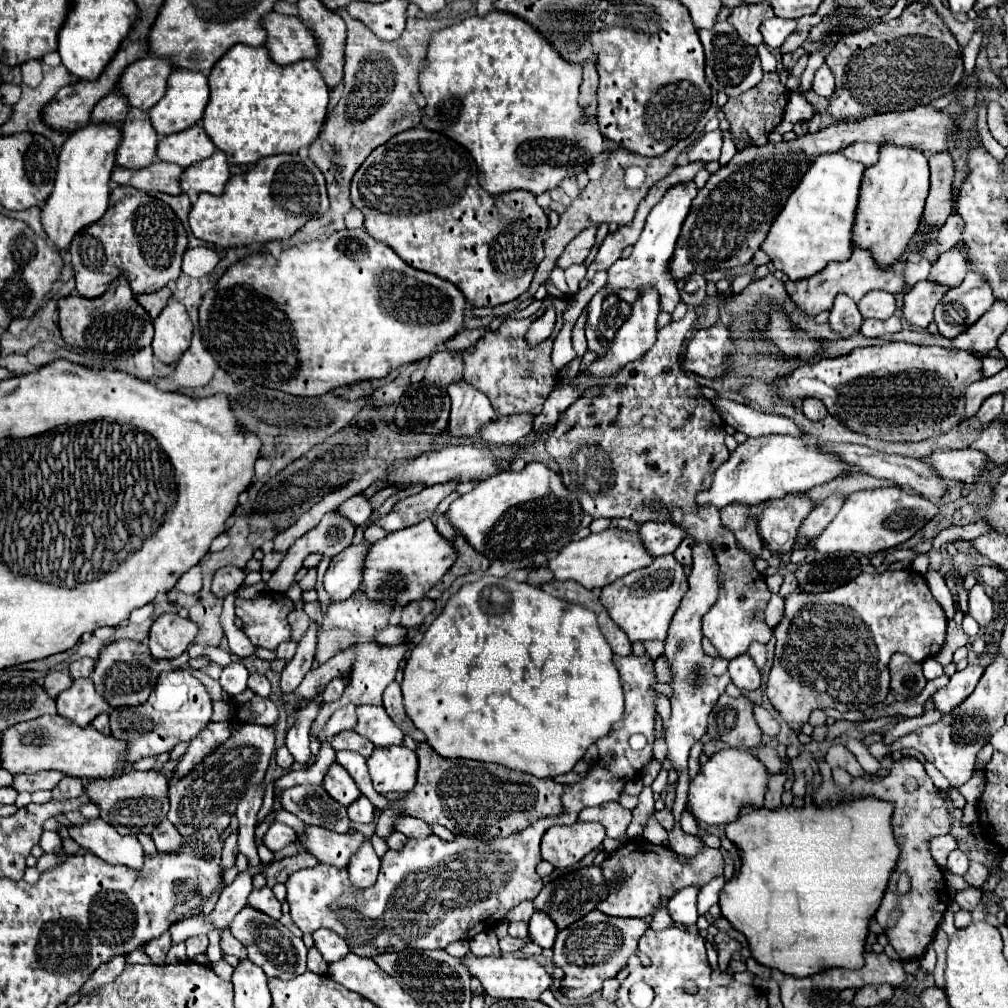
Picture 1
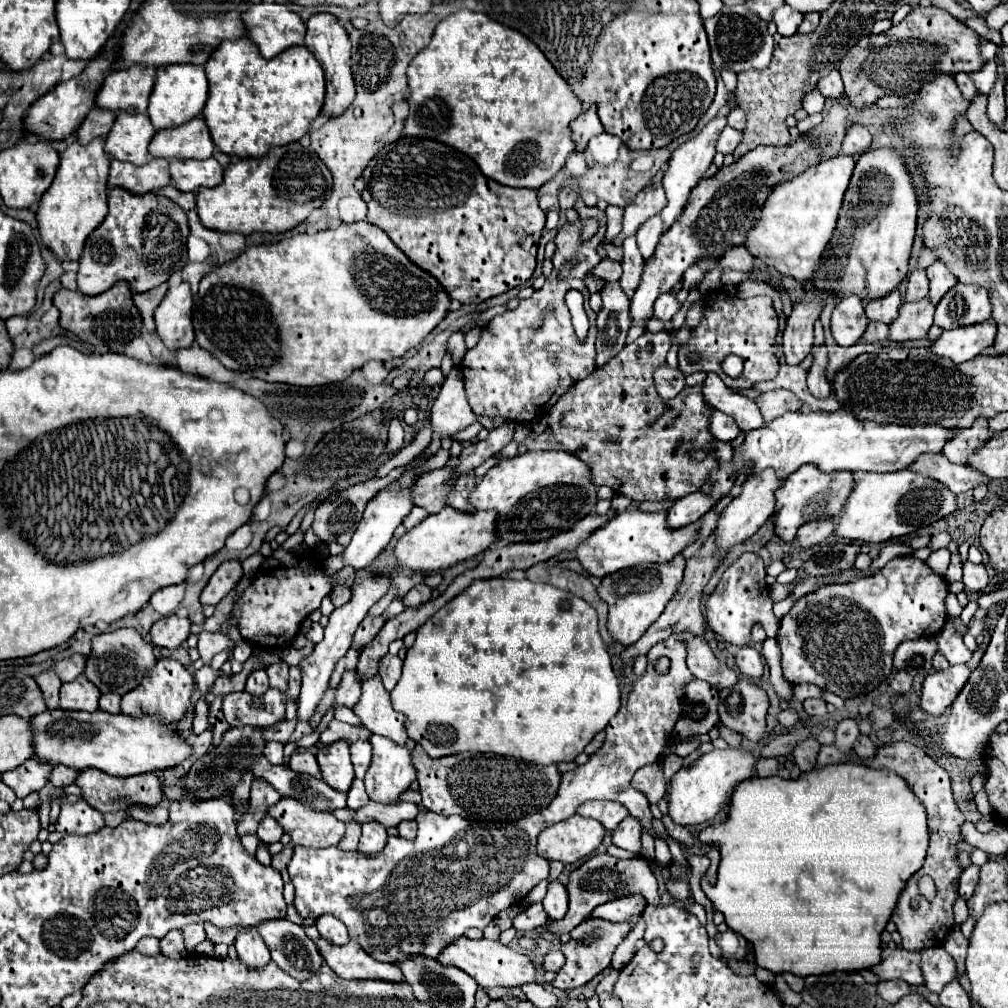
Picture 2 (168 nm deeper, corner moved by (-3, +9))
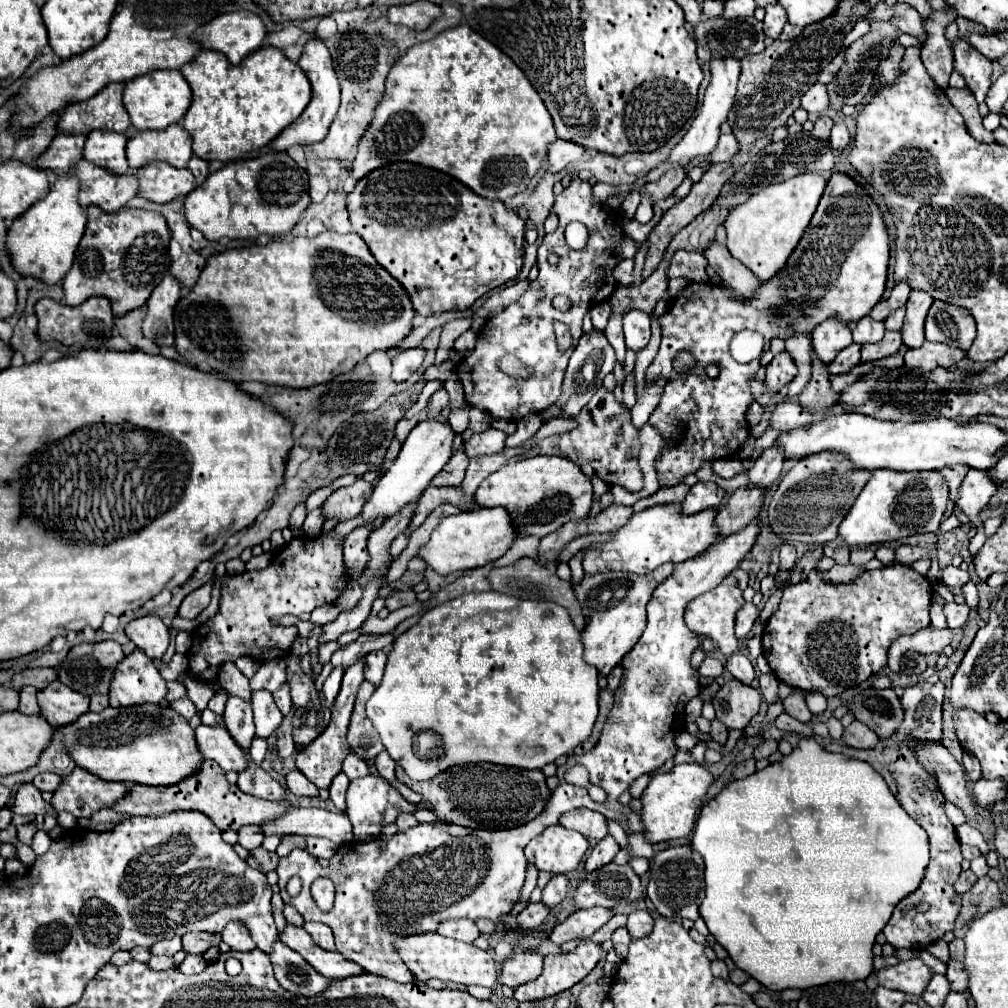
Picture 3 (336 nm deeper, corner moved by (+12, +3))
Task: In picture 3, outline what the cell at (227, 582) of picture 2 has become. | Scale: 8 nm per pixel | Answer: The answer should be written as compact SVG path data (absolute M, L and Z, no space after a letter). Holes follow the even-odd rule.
M206 583L202 585L200 589L192 591L180 605L178 609L178 617L184 617L184 619L196 619L210 603L210 591L212 591L212 583Z

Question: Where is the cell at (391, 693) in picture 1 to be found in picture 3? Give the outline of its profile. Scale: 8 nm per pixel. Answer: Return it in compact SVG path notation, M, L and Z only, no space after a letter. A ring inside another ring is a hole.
M372 651L364 657L364 677L372 683L372 685L380 685L382 681L382 673L384 673L384 665L386 665L386 653L384 651Z

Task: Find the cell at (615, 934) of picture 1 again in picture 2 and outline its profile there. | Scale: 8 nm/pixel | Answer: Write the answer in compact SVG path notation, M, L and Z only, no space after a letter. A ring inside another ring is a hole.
M587 917L583 923L579 923L569 935L571 939L561 945L561 951L565 955L565 965L559 969L553 987L557 989L575 989L585 983L589 983L597 973L607 969L611 965L611 955L617 949L617 945L629 935L631 925L629 923L611 923L607 919L595 919Z

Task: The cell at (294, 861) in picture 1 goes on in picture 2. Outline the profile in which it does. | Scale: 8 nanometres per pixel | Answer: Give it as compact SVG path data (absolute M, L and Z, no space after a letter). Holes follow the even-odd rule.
M285 847L281 853L277 853L277 855L271 859L271 867L275 867L275 869L281 873L281 871L289 865L291 857L293 857L293 849L291 849L291 847Z

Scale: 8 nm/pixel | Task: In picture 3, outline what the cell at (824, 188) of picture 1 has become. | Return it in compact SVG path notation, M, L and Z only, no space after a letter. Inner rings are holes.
M802 173L784 183L768 185L748 201L728 209L724 227L726 247L732 257L746 265L756 277L762 277L762 281L768 281L772 275L776 275L786 265L792 249L806 231L824 187L826 179L822 175Z

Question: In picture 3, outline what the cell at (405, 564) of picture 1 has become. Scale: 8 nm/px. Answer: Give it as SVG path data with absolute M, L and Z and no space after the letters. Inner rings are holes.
M500 507L476 509L476 511L444 517L436 525L430 541L420 549L418 555L434 571L438 571L440 575L448 575L452 571L478 569L500 559L512 547L514 539L516 539L516 531L512 529L512 517L508 517L506 509Z

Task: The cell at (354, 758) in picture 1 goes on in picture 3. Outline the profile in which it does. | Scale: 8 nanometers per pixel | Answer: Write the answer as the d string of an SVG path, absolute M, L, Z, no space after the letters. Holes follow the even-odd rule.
M352 753L344 759L342 771L348 775L350 781L352 781L352 779L358 779L358 777L364 777L364 775L370 775L368 765L366 765L364 761L360 761L360 759L358 759L356 755L352 755Z

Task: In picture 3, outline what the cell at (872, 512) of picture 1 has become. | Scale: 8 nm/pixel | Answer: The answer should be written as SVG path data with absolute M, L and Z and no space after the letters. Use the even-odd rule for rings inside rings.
M876 469L866 483L850 513L840 525L840 539L852 547L894 541L918 533L934 533L942 521L948 503L948 485L940 471L904 473L894 469Z

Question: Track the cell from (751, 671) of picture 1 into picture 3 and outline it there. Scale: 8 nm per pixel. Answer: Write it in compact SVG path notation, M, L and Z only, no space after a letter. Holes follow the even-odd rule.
M732 653L730 657L728 657L728 661L726 661L726 669L738 679L738 681L742 681L742 683L752 683L754 681L754 665L752 665L752 661L746 657L746 655L742 655L742 653Z

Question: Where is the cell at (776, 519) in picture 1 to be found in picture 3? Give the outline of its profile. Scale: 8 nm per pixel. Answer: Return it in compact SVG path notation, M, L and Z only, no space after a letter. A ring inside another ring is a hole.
M814 453L812 457L804 457L804 461L796 461L772 495L768 507L772 531L792 541L792 545L824 545L834 541L844 513L848 513L868 477L872 477L872 469L852 469L836 453Z

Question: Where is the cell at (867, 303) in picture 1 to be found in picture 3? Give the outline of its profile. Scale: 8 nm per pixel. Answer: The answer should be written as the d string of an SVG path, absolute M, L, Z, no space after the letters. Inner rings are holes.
M864 317L862 321L850 325L852 335L854 335L854 343L858 345L868 345L868 343L876 343L884 337L884 323L874 321L870 317Z

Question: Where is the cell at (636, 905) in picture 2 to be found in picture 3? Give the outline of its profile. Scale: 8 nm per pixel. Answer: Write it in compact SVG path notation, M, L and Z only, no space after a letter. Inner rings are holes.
M592 907L592 909L580 909L572 913L564 923L558 923L550 931L550 939L554 943L566 943L572 939L588 939L592 937L608 919L612 917L612 911L604 907Z

